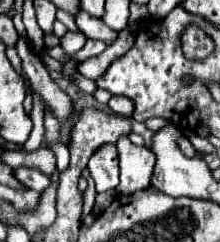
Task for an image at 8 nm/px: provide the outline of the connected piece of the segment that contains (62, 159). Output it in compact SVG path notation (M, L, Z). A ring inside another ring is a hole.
M57 141L57 143L45 143L47 149L51 149L57 157L57 169L63 171L67 165L69 165L69 149L63 141Z

